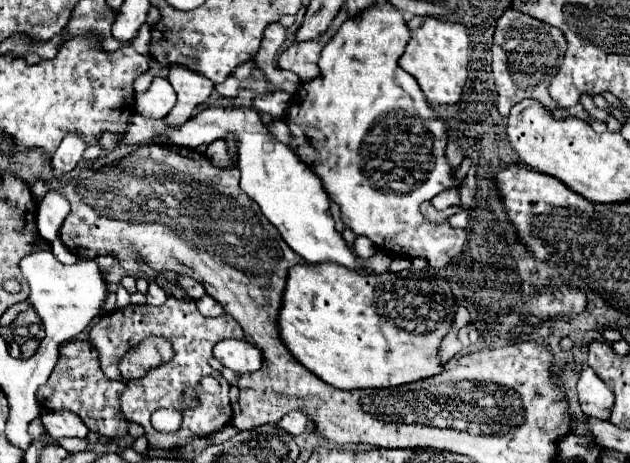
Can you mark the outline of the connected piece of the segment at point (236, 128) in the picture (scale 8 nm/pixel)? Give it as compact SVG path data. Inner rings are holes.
M230 106L230 108L208 108L198 112L182 126L166 126L162 120L140 118L134 114L128 132L118 138L118 134L104 134L100 138L100 146L106 150L118 146L138 146L142 142L150 142L154 136L166 136L170 144L196 148L200 144L212 144L214 140L228 140L230 136L236 142L236 166L240 170L240 188L258 202L262 214L278 228L286 244L300 254L306 262L334 262L350 270L358 270L358 256L346 246L342 236L334 228L334 220L330 214L330 198L320 182L320 178L282 142L270 138L268 128L264 126L260 112L250 106Z

